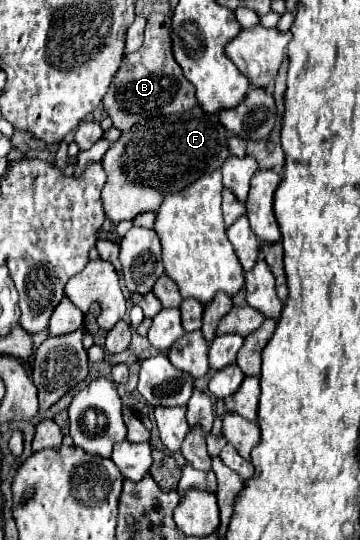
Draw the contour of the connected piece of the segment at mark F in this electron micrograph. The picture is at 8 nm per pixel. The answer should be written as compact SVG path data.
M199 106L183 114L159 116L147 124L137 124L123 132L101 160L107 172L107 182L101 192L105 214L117 224L133 220L143 212L157 212L165 194L179 192L203 174L219 170L227 158L225 126L221 126L217 114L207 114Z

